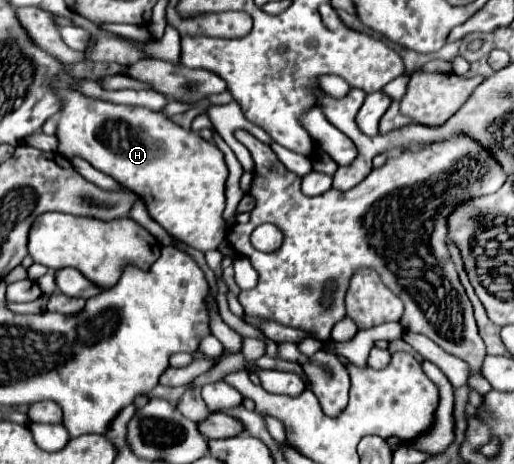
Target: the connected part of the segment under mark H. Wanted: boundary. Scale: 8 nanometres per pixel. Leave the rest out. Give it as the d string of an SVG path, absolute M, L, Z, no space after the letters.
M66 72L55 77L51 85L63 100L57 126L61 154L85 158L91 166L133 190L145 200L149 216L183 244L199 252L219 248L225 240L223 210L229 170L223 152L213 142L181 128L163 112L87 98L69 88Z

